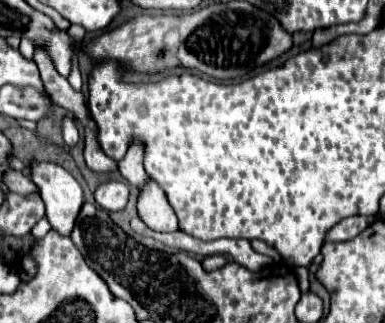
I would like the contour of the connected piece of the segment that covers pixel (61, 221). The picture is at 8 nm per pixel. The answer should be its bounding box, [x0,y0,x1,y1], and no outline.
[31,162,85,236]

